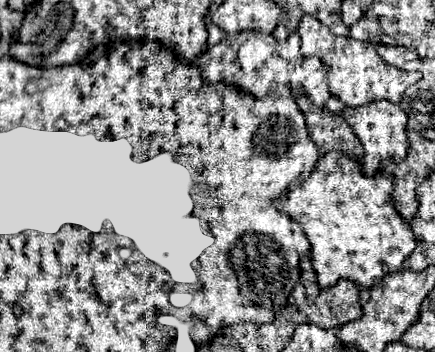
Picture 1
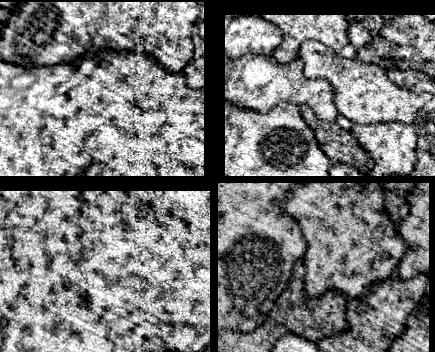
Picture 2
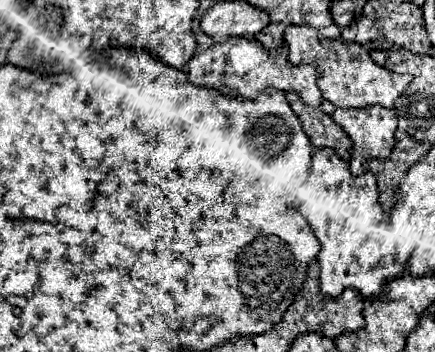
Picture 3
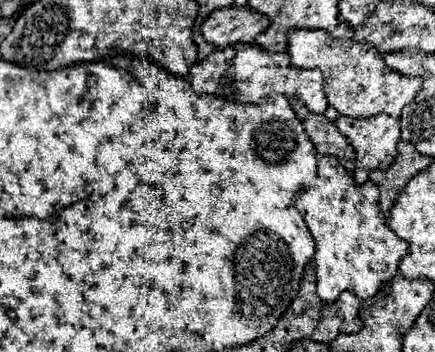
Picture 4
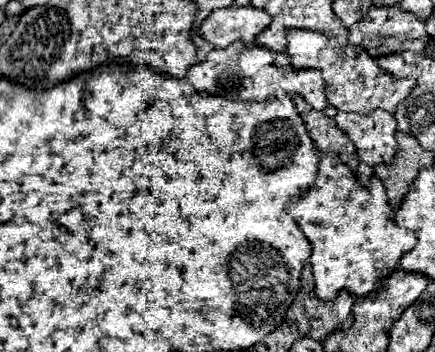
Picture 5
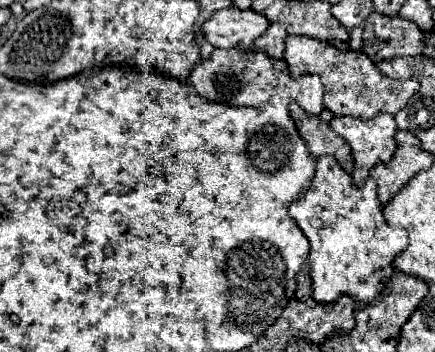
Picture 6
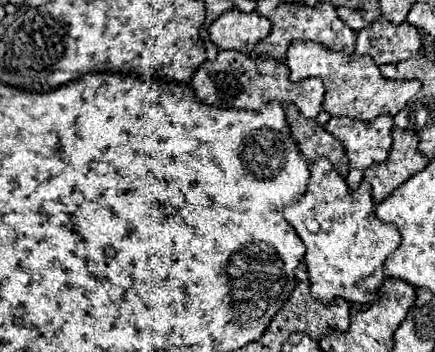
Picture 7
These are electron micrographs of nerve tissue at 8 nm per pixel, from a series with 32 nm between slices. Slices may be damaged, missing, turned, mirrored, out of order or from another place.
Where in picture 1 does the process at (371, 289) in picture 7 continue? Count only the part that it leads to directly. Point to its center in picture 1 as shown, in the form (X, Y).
(361, 240)

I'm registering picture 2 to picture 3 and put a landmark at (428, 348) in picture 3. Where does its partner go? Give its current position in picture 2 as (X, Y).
(412, 351)

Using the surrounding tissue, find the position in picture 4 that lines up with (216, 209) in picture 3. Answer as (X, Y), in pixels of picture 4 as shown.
(214, 203)

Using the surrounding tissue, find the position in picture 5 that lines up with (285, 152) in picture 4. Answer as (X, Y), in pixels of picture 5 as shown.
(287, 151)

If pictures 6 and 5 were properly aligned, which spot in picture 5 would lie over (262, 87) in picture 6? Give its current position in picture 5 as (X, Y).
(265, 83)

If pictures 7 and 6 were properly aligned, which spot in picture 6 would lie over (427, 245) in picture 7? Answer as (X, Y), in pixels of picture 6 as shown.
(434, 242)

